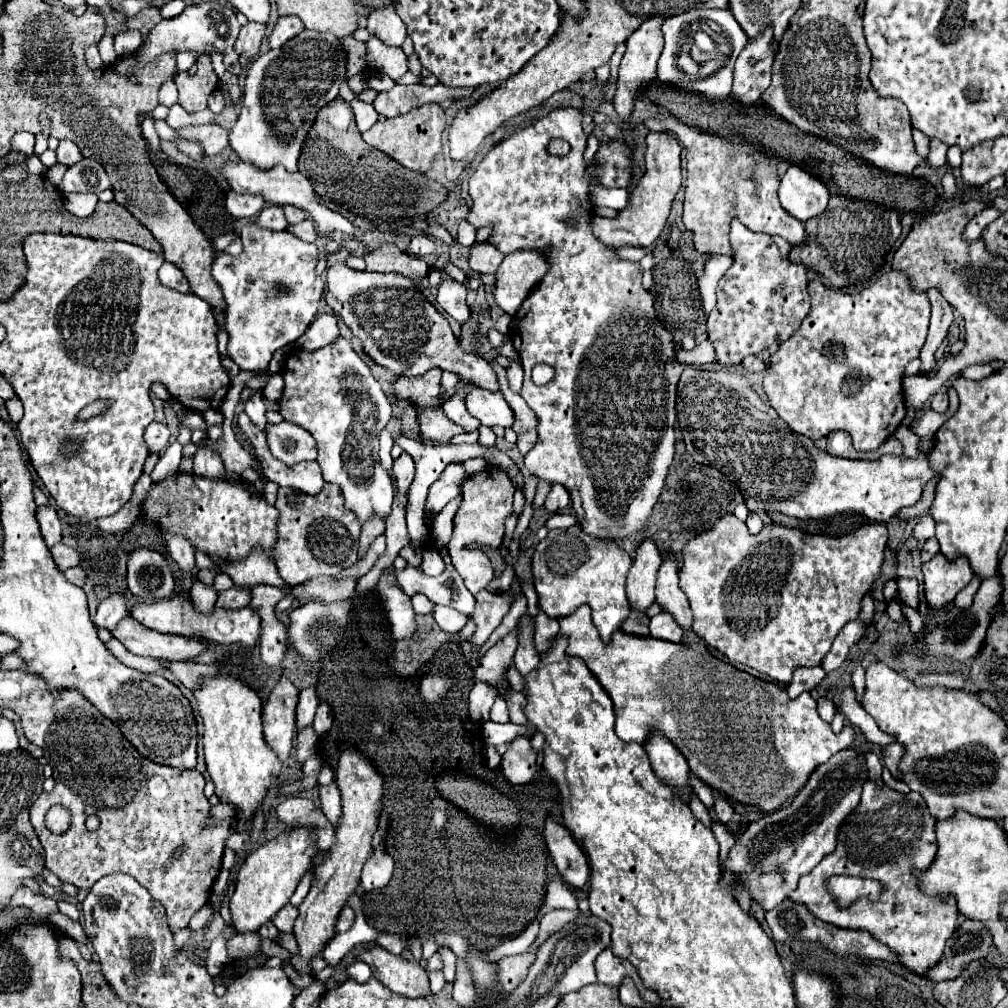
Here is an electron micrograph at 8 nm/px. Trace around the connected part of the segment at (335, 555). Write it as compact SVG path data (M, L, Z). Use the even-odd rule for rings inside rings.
M324 484L316 496L304 494L294 488L280 488L276 496L276 510L280 522L276 528L276 566L278 574L290 584L302 584L316 576L334 576L344 568L350 568L358 560L360 522L352 510L344 506L344 494L340 486Z

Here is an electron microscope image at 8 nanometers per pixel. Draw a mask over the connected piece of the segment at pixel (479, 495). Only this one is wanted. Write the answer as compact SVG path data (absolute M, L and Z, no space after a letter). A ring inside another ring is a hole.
M486 468L484 472L466 480L462 484L464 498L454 518L454 534L450 540L450 550L460 548L460 546L472 546L472 544L484 544L484 546L498 548L504 538L504 520L512 512L514 492L516 488L510 482L510 476L500 468L496 468L496 476L494 476L494 468Z

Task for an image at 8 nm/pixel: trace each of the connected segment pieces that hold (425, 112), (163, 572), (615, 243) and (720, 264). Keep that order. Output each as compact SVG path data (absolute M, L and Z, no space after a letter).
M424 104L404 116L396 116L392 120L376 122L370 130L366 130L362 136L364 140L388 154L398 164L406 166L408 170L416 170L420 174L426 174L432 168L432 162L442 150L442 132L446 128L446 116L444 110L438 104Z
M138 548L128 560L128 590L134 596L162 600L174 592L174 576L166 558L150 548Z
M650 132L646 138L646 174L640 178L640 182L630 190L630 208L618 212L618 218L592 218L592 232L600 242L606 246L618 250L624 244L648 248L654 244L654 240L660 236L662 228L666 226L672 202L682 186L681 173L682 147L678 140L668 132Z
M718 254L708 256L704 276L700 278L700 294L702 294L702 306L706 314L712 312L716 304L716 286L730 266L732 266L732 258L728 256L718 256Z

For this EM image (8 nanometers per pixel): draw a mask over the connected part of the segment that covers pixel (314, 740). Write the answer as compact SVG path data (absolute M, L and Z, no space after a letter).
M306 728L298 734L296 738L296 760L298 760L298 766L302 768L304 762L316 754L316 746L318 746L318 736L312 728Z

